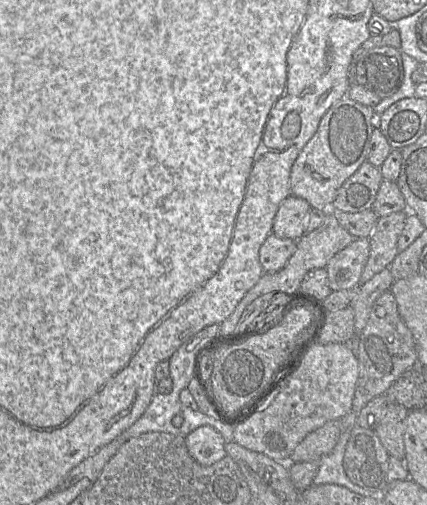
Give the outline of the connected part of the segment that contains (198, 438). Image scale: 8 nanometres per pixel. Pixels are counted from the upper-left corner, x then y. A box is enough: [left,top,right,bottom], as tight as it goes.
[185,425,226,466]

